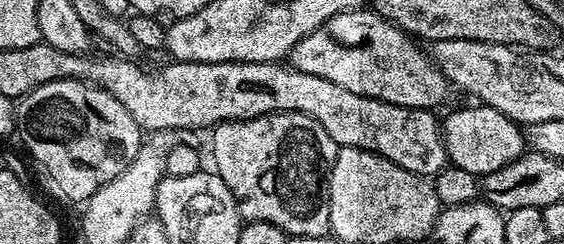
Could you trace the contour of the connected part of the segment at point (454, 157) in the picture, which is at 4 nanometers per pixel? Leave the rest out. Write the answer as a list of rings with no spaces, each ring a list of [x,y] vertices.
[[[485,105],[470,106],[474,107],[458,107],[447,119],[441,120],[446,157],[453,166],[468,169],[468,173],[481,177],[496,173],[496,169],[504,169],[504,165],[524,154],[527,146],[523,128],[519,124],[500,113],[500,109]]]

